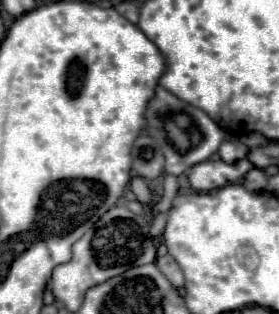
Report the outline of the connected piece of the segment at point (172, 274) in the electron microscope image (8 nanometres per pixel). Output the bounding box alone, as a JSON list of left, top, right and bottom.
[155,255,183,289]

